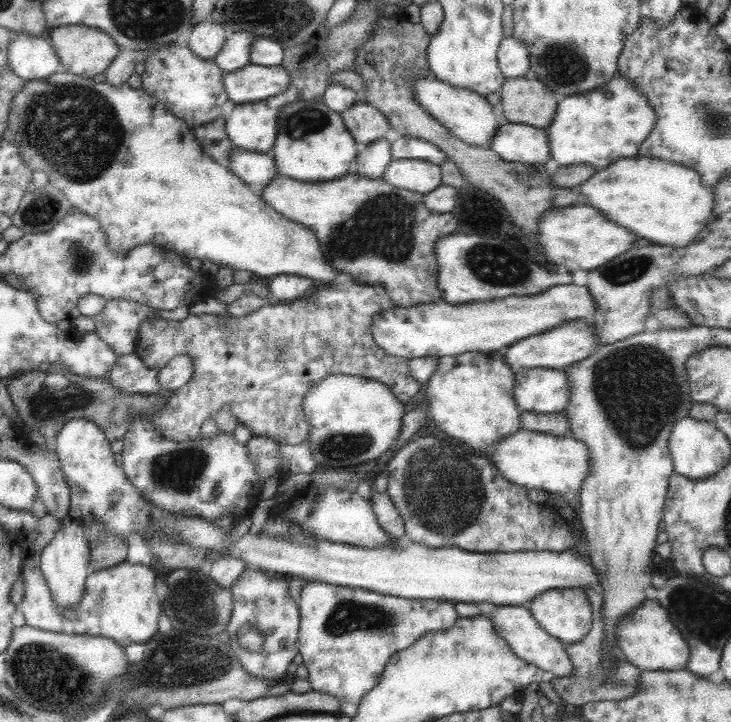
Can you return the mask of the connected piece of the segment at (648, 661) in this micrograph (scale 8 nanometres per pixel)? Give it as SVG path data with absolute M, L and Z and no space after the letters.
M644 599L638 608L619 622L615 644L622 658L641 671L671 671L674 666L685 665L691 653L685 633L677 629L668 611L658 601L650 599Z

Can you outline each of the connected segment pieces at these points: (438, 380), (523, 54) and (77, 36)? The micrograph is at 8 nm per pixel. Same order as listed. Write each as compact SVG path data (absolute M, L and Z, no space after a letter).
M500 351L437 357L436 370L427 382L425 400L434 424L482 455L489 457L496 442L522 428L521 410L513 395L515 374Z
M513 37L501 40L497 61L505 80L523 77L530 69L528 49Z
M81 25L57 27L52 30L50 41L58 55L61 70L84 78L92 79L104 73L120 51L116 41L108 34Z

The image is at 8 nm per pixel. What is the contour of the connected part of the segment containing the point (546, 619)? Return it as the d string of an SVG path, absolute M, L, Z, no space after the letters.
M546 589L528 604L532 618L554 638L566 645L581 641L590 630L593 612L588 595L583 589Z

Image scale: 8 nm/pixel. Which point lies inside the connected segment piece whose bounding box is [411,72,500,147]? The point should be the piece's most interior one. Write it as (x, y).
(466, 115)

